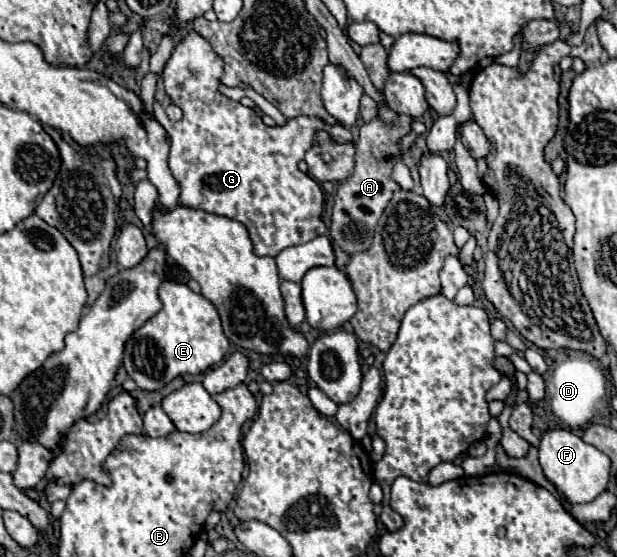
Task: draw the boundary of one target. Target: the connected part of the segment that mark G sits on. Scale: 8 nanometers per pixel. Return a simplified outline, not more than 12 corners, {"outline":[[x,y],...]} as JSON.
{"outline":[[190,29],[162,69],[180,203],[246,225],[254,251],[324,235],[298,169],[326,129],[268,127],[222,95],[222,57]]}

